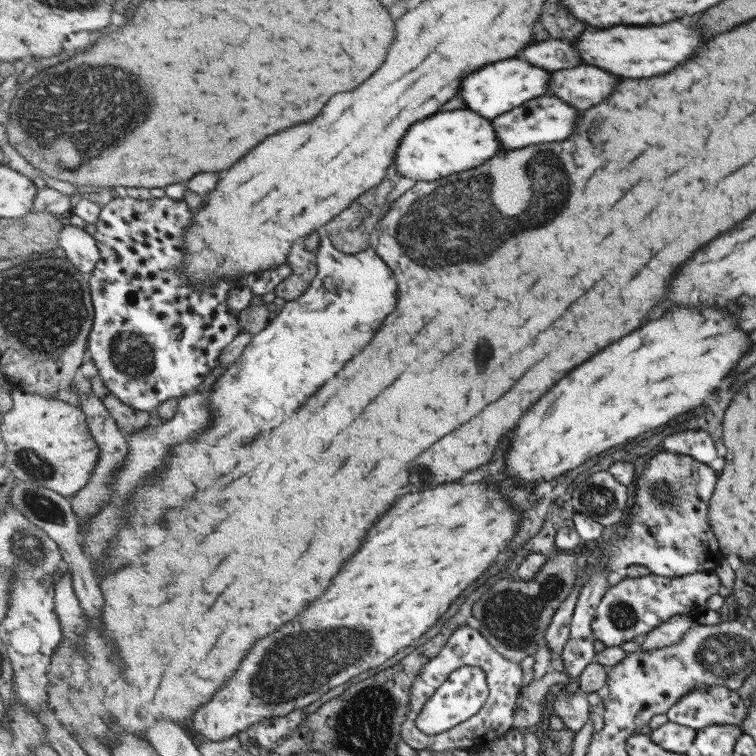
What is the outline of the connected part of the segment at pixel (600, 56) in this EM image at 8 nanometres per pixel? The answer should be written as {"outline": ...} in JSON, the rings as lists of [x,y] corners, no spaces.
{"outline":[[[691,17],[657,26],[615,26],[609,30],[585,32],[577,38],[575,46],[581,52],[584,64],[598,66],[623,79],[641,79],[665,74],[683,64],[685,58],[703,44],[703,36]]]}

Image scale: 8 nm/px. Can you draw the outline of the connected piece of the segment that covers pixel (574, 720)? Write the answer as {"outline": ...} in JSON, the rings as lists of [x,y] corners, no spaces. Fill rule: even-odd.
{"outline":[[[561,689],[556,694],[553,708],[553,712],[563,720],[565,728],[569,728],[574,734],[591,721],[590,712],[593,707],[589,705],[587,693],[581,690],[566,692]]]}

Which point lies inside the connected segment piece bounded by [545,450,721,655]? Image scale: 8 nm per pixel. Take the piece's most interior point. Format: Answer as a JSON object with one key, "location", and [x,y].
{"location":[669,533]}

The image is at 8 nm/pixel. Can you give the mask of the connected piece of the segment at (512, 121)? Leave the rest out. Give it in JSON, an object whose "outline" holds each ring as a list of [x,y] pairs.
{"outline":[[[543,95],[492,119],[493,129],[504,149],[525,149],[531,145],[564,141],[575,134],[577,119],[583,111],[555,95]]]}

